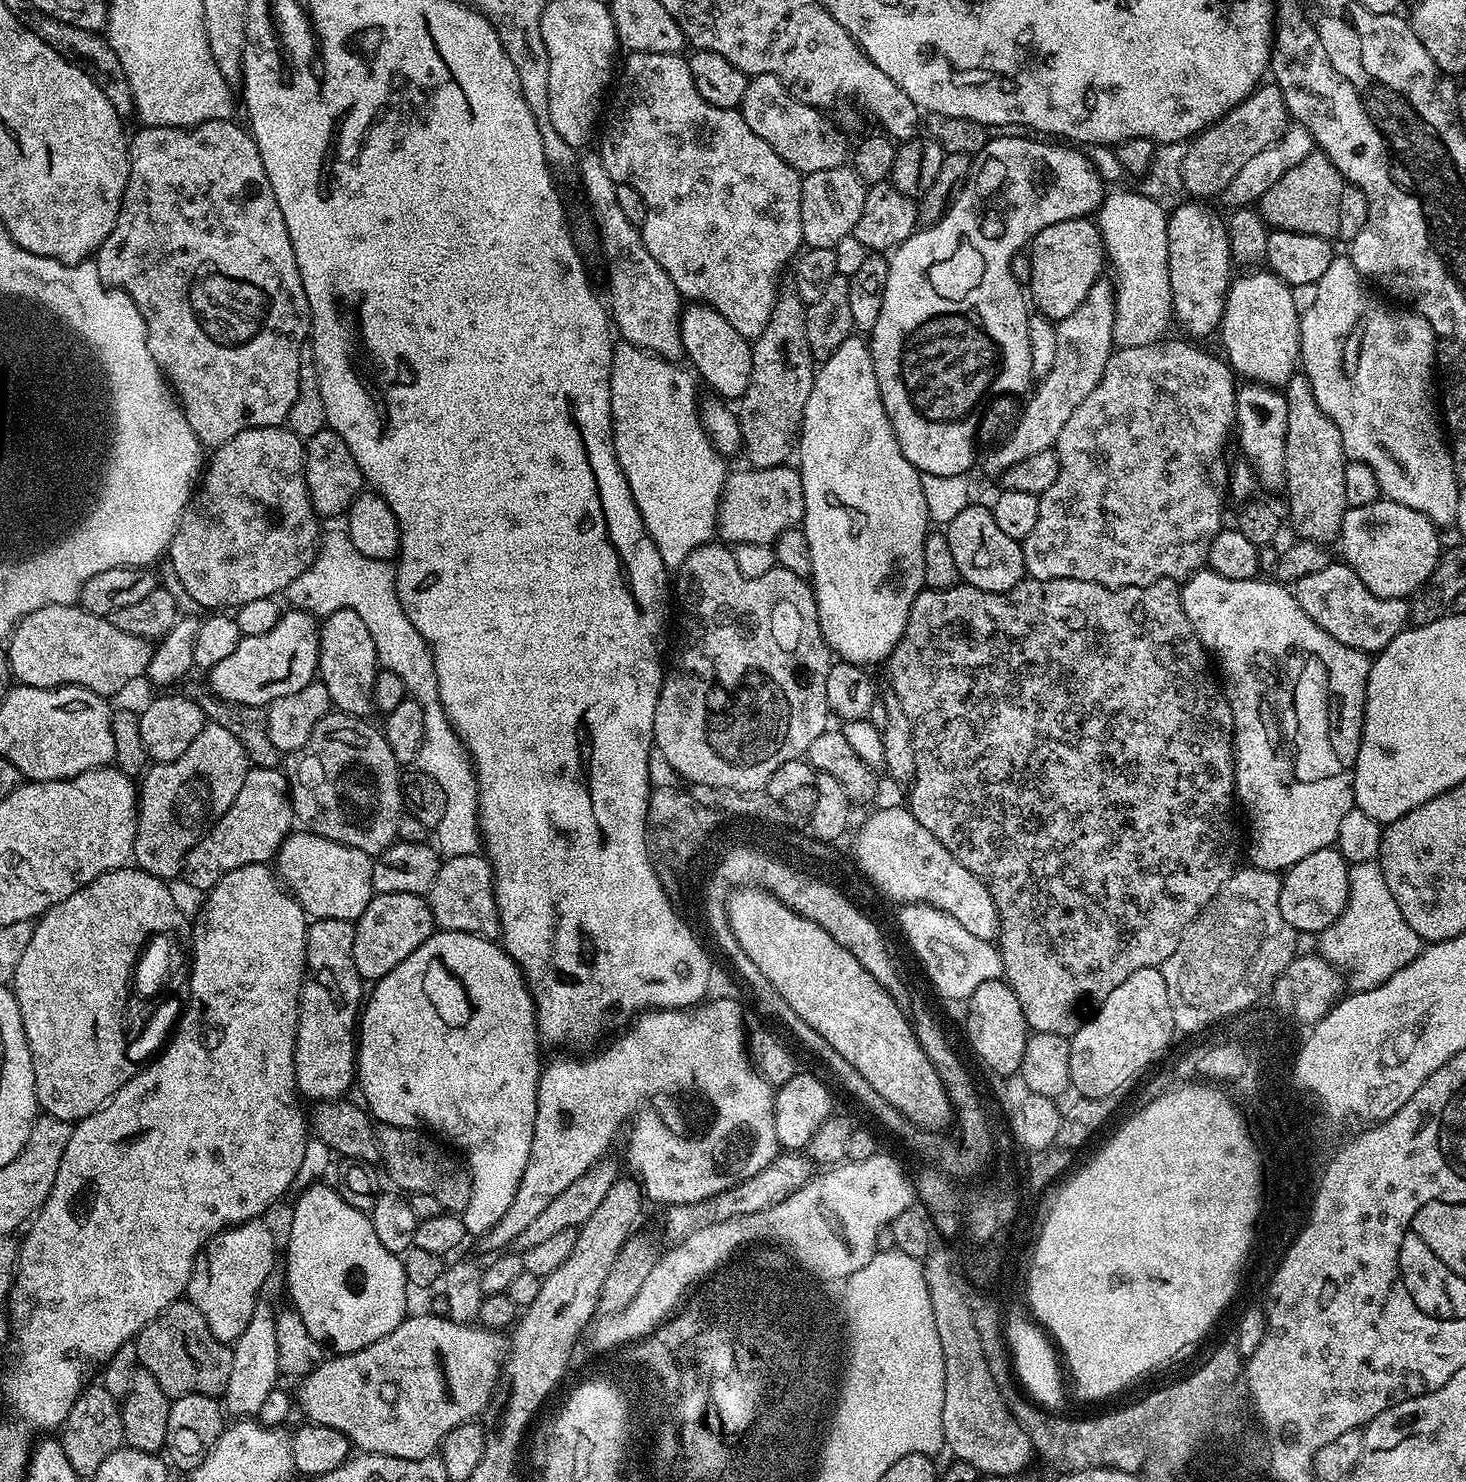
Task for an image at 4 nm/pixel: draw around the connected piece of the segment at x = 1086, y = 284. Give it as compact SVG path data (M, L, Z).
M1088 218L1063 220L1046 226L1031 241L1030 255L1032 257L1031 299L1032 296L1036 299L1036 304L1040 307L1037 308L1039 315L1047 316L1053 322L1066 318L1074 314L1074 310L1078 310L1078 306L1082 304L1082 298L1090 294L1090 286L1094 286L1094 282L1101 279L1103 272L1100 271L1106 268L1104 238L1100 235L1099 227Z

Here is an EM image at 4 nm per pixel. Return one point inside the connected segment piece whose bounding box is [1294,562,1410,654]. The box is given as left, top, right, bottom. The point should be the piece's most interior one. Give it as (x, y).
(1335, 599)

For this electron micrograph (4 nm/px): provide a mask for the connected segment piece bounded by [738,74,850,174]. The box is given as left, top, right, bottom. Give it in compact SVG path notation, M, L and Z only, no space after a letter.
M762 74L751 77L738 111L746 126L750 126L750 130L754 130L754 134L758 134L758 138L778 154L778 158L801 174L842 167L849 159L850 140L848 144L847 138L832 128L821 109L794 99L777 76Z

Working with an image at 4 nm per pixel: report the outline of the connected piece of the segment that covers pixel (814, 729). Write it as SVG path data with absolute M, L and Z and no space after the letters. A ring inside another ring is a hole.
M709 542L698 546L686 558L686 562L679 569L678 575L680 580L684 583L684 592L688 596L684 596L680 600L680 649L676 652L676 657L672 660L672 668L670 667L664 674L664 685L660 688L660 697L658 698L658 706L654 710L654 730L652 731L652 738L657 748L663 751L663 756L670 762L673 767L675 775L682 778L692 780L693 785L705 784L710 787L726 787L734 788L738 791L750 792L758 791L760 789L767 789L770 782L770 774L774 774L774 770L778 770L778 766L782 766L782 762L790 762L791 760L799 760L807 753L810 742L814 742L814 738L818 738L818 734L822 734L829 727L828 720L830 721L830 713L828 710L828 703L826 702L826 674L830 674L830 666L834 663L834 653L828 647L826 638L820 629L820 619L818 618L818 606L816 605L816 594L812 590L811 583L805 577L794 574L790 570L782 567L771 568L767 574L762 574L758 578L744 578L742 573L738 570L738 564L734 562L734 554L732 548L725 546L720 542Z

